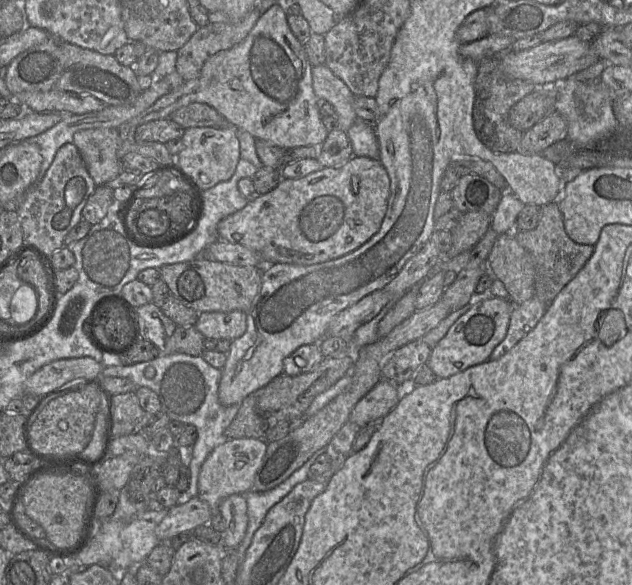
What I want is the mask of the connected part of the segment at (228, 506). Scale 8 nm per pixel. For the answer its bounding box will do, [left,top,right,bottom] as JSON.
[218,494,247,548]

